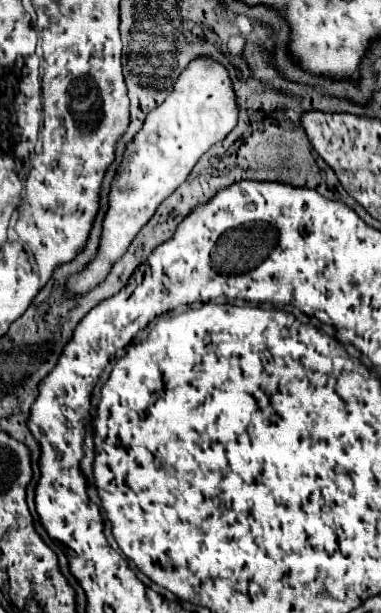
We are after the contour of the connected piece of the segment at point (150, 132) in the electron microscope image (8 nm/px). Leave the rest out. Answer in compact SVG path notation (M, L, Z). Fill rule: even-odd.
M210 55L192 59L176 79L168 99L146 117L144 127L128 145L122 167L112 183L100 253L86 271L68 279L70 293L82 295L104 281L112 263L122 257L142 225L154 215L156 207L186 181L196 161L236 127L238 111L236 91L228 69Z

